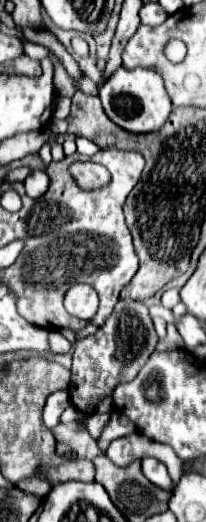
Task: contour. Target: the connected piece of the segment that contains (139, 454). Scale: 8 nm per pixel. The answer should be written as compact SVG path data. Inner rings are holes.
M138 432L130 434L130 436L122 436L118 440L112 440L112 444L106 450L106 456L116 464L116 466L126 466L136 458L146 458L152 456L160 462L166 464L168 474L172 476L174 484L182 478L184 470L182 470L182 460L174 454L174 450L166 444L158 444Z

